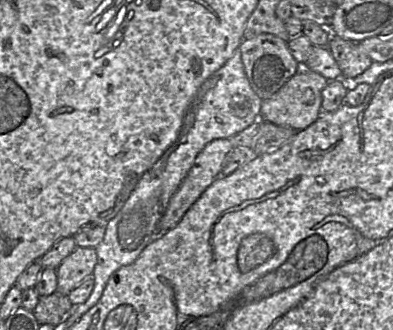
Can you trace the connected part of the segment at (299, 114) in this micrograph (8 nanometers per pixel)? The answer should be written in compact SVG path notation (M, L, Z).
M300 68L273 96L263 100L260 121L301 131L314 123L322 112L322 91L328 81L322 75Z

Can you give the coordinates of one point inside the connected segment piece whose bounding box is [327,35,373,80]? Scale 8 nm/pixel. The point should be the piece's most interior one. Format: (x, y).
(351, 59)

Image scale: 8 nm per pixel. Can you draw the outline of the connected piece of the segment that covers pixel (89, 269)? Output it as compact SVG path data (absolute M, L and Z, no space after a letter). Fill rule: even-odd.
M76 246L56 269L56 291L68 295L87 276L93 274L96 263L97 253L94 247Z

